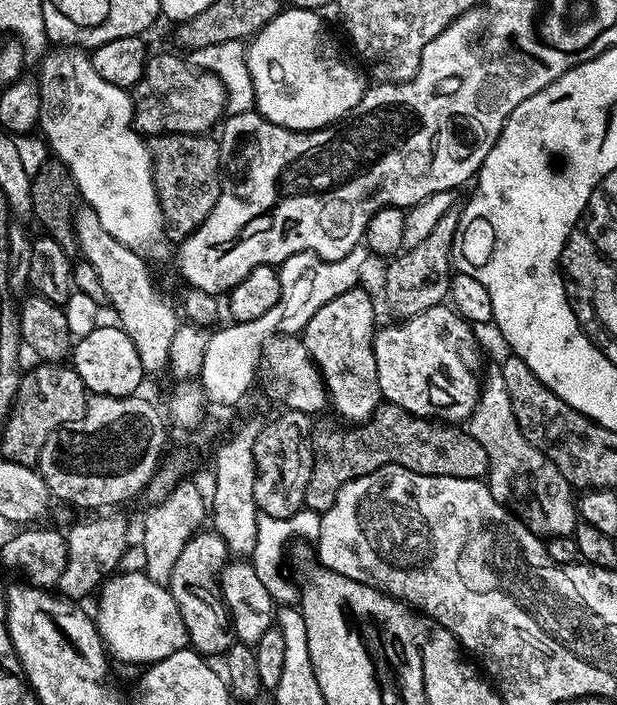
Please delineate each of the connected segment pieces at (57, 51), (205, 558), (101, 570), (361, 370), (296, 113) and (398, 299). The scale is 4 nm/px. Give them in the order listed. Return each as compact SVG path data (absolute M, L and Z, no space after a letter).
M53 47L39 64L38 128L47 147L54 153L55 159L62 161L70 170L79 199L87 207L92 208L94 214L98 214L102 230L107 230L112 237L118 238L118 242L130 246L141 254L162 251L164 240L166 241L166 229L164 215L160 209L160 199L152 177L152 150L149 141L132 122L132 98L129 89L119 88L114 86L114 82L106 82L106 78L101 78L98 70L94 70L91 55L82 48Z
M201 530L190 538L178 562L174 562L174 574L170 574L167 582L174 602L178 602L178 614L186 622L189 645L205 658L223 657L234 643L232 619L220 593L218 575L229 559L228 547L221 536L215 530Z
M100 514L97 520L86 520L67 529L68 557L66 570L62 570L62 578L58 585L59 595L73 601L84 602L88 595L95 593L103 585L106 578L111 577L119 569L122 554L130 546L128 540L128 524L120 516Z
M364 286L338 294L334 302L326 302L304 327L302 339L310 359L316 364L327 388L327 403L344 422L372 419L372 411L382 403L378 386L378 366L374 358L372 337L378 331L376 304Z
M291 6L281 9L262 31L253 36L247 45L248 52L244 54L249 83L255 90L255 109L268 121L295 132L308 132L337 123L352 112L368 89L365 71L348 60L319 16L315 9Z
M453 206L442 214L434 226L434 231L413 248L404 248L399 254L387 261L388 269L384 272L384 300L397 321L409 320L411 316L430 310L430 306L445 303L450 296L450 271L448 263L454 260L452 248L456 242L456 231L460 221L461 209Z

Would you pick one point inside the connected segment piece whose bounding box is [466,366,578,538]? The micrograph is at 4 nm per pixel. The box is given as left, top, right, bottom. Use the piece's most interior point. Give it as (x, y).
(521, 478)

